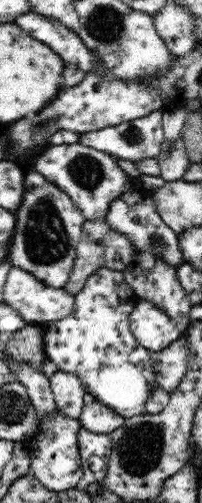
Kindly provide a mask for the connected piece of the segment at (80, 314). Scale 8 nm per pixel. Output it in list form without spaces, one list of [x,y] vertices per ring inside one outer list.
[[[105,265],[76,293],[73,310],[44,328],[47,359],[80,378],[88,394],[125,418],[146,414],[147,399],[157,388],[151,353],[137,343],[130,329],[129,317],[138,299],[123,273]]]

